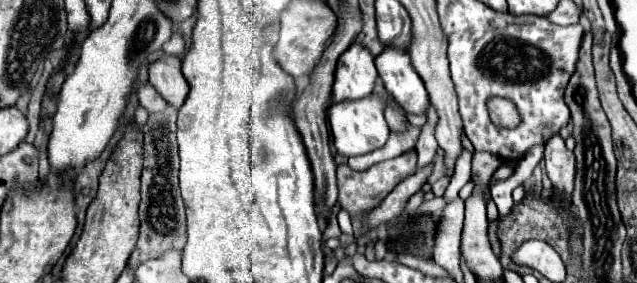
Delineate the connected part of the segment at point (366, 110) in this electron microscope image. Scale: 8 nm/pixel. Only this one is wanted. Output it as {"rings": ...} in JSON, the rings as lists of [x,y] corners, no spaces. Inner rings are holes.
{"rings":[[[374,93],[364,101],[346,101],[344,105],[330,105],[328,121],[332,127],[334,147],[338,155],[344,155],[344,157],[356,157],[356,155],[364,155],[374,149],[380,149],[386,145],[390,137],[390,129],[384,119],[384,99],[376,97]]]}

